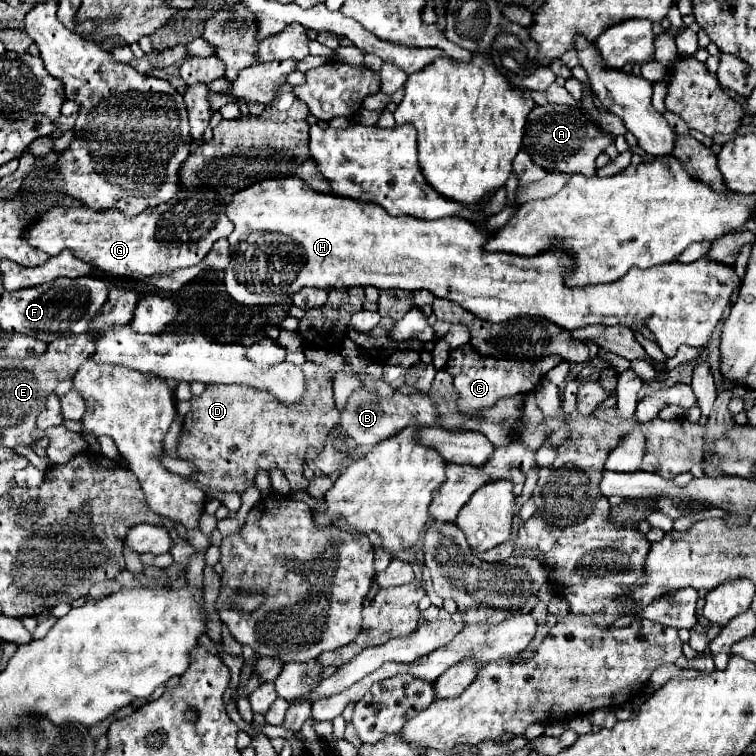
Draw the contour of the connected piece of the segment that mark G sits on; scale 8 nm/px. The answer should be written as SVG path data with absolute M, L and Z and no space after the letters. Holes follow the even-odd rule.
M191 187L177 193L167 203L147 207L141 215L127 217L119 209L95 211L85 205L53 207L27 231L29 245L59 255L63 249L75 251L83 261L93 263L109 275L161 275L179 267L199 263L221 237L229 237L233 223L225 215L225 203L219 205L219 193L203 187ZM223 207L223 209L219 209Z

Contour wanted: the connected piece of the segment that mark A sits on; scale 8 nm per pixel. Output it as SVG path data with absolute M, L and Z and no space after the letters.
M535 105L529 113L527 125L525 125L525 137L523 147L529 151L533 161L543 169L555 169L565 173L583 173L593 175L597 171L595 159L601 155L613 139L609 135L603 135L599 127L577 107L573 105Z

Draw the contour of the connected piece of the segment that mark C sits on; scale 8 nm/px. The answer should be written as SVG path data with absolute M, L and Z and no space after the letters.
M471 343L463 345L461 349L449 351L449 361L447 361L447 373L453 377L455 391L459 393L459 411L471 419L479 415L485 409L491 409L499 399L515 397L523 391L531 391L537 387L541 381L543 373L537 369L527 369L523 363L513 361L513 359L495 359L495 357L485 357L477 353Z

